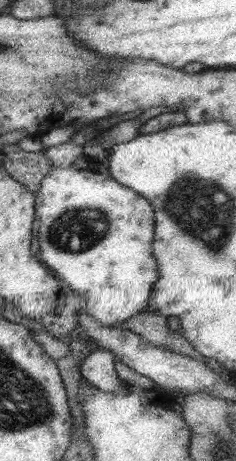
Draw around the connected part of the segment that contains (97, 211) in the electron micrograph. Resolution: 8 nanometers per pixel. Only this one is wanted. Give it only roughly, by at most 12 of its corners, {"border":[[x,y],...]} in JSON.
{"border":[[51,166],[39,261],[102,325],[146,310],[154,214],[101,168]]}

